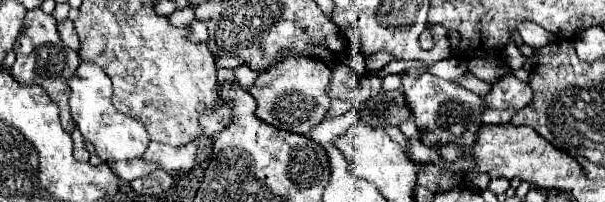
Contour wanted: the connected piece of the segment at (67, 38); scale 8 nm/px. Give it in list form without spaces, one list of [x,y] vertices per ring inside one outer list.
[[[64,19],[64,21],[60,21],[58,23],[58,31],[60,31],[60,37],[62,37],[62,41],[68,45],[68,47],[72,47],[72,49],[80,49],[80,41],[78,41],[78,35],[74,33],[74,23],[72,23],[72,19]]]

